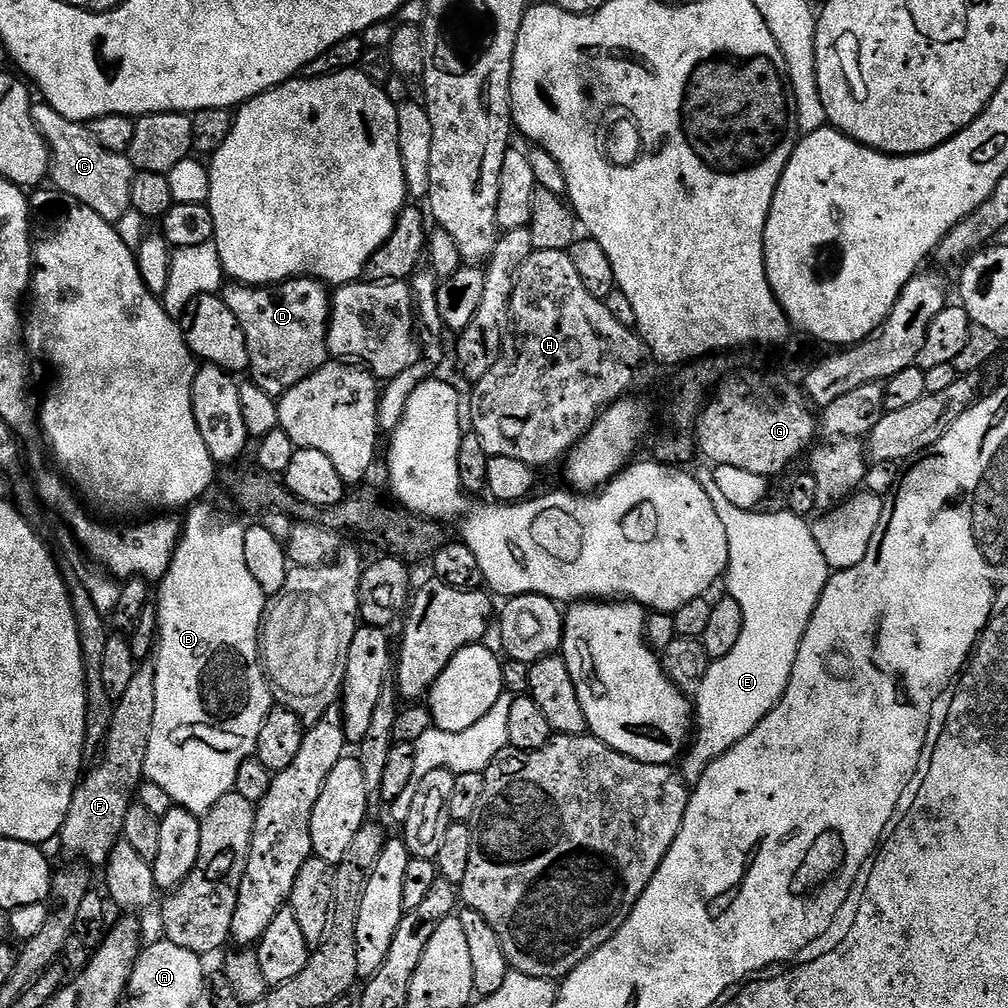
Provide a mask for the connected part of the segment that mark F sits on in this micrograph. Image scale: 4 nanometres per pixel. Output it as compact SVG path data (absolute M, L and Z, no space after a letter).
M144 662L137 667L130 686L122 694L120 700L114 704L114 718L110 722L110 730L104 739L104 746L99 753L96 765L87 769L81 783L77 784L76 792L70 802L70 810L60 827L58 844L64 847L68 856L76 856L77 861L86 861L89 865L107 865L108 853L121 839L124 831L124 819L130 806L137 799L137 792L145 779L144 767L148 761L148 747L150 746L150 730L154 726L154 706L156 705L156 666L152 662Z

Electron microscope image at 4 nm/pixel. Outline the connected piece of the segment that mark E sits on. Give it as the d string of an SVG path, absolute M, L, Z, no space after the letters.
M715 490L709 491L708 497L710 502L714 502L714 510L718 510L718 518L722 518L722 526L726 526L726 538L728 539L728 570L726 573L728 588L726 588L726 592L734 602L738 602L742 606L744 625L742 626L742 638L738 638L738 646L734 646L734 650L730 650L730 654L726 654L726 658L713 660L709 663L706 678L699 690L694 693L694 739L682 760L682 765L684 764L682 775L688 782L699 780L700 775L706 770L706 766L710 766L710 762L714 762L722 754L726 754L726 750L730 750L730 746L742 742L742 738L746 738L746 734L750 734L750 730L754 730L754 726L758 726L758 722L762 722L762 718L766 718L766 714L770 714L770 710L774 710L774 706L782 699L786 686L790 682L790 674L794 670L794 662L798 658L798 650L802 646L802 638L806 634L810 618L818 606L820 595L828 584L830 575L826 558L822 558L821 541L816 541L816 536L812 533L812 528L808 525L809 521L805 517L796 516L787 510L781 510L781 512L764 512L765 510L743 512L738 510L738 506L734 506L726 498L722 498L722 494L718 494Z

